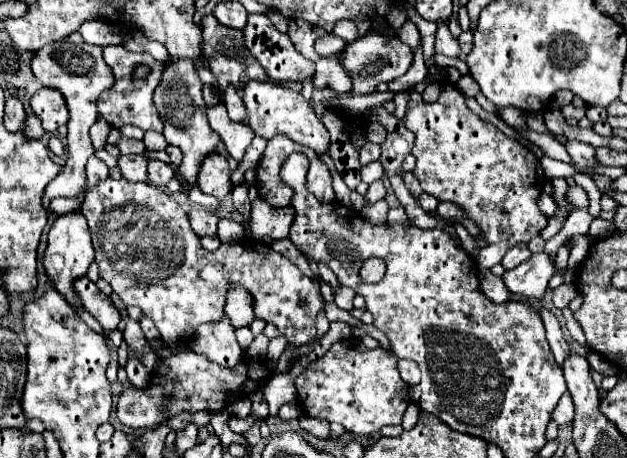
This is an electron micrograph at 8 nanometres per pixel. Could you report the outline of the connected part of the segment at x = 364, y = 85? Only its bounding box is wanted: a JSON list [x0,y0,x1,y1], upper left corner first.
[341,33,413,95]

